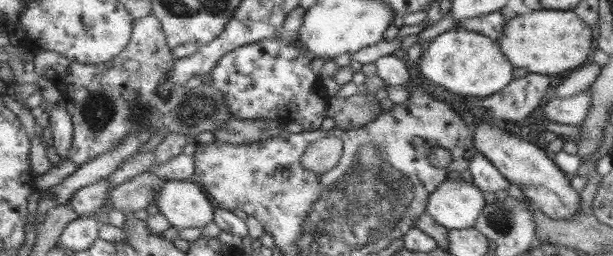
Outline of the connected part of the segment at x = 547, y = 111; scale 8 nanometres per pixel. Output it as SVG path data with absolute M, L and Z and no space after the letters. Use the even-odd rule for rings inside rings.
M591 89L581 91L577 95L571 95L571 97L553 97L545 103L544 107L539 107L537 114L553 123L580 126L589 112L589 106L591 106Z

